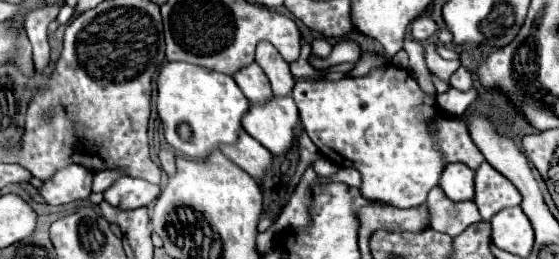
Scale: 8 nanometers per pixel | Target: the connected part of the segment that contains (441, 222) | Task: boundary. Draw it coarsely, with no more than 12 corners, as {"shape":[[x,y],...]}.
{"shape":[[440,187],[426,203],[432,229],[450,237],[482,221],[474,201],[453,202]]}

